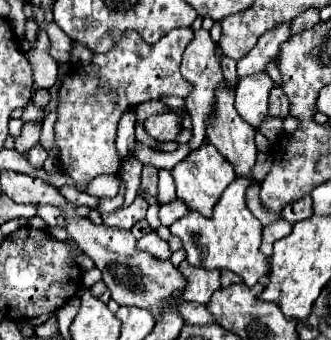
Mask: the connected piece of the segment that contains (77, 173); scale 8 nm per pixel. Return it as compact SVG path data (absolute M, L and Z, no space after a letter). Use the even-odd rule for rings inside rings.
M176 28L156 44L146 44L140 34L126 32L116 48L106 54L96 54L88 66L72 70L62 80L54 134L64 170L74 182L88 184L100 174L118 174L120 162L114 140L116 124L124 110L144 100L160 100L170 94L186 98L190 94L192 86L180 76L180 62L192 34L192 28Z

